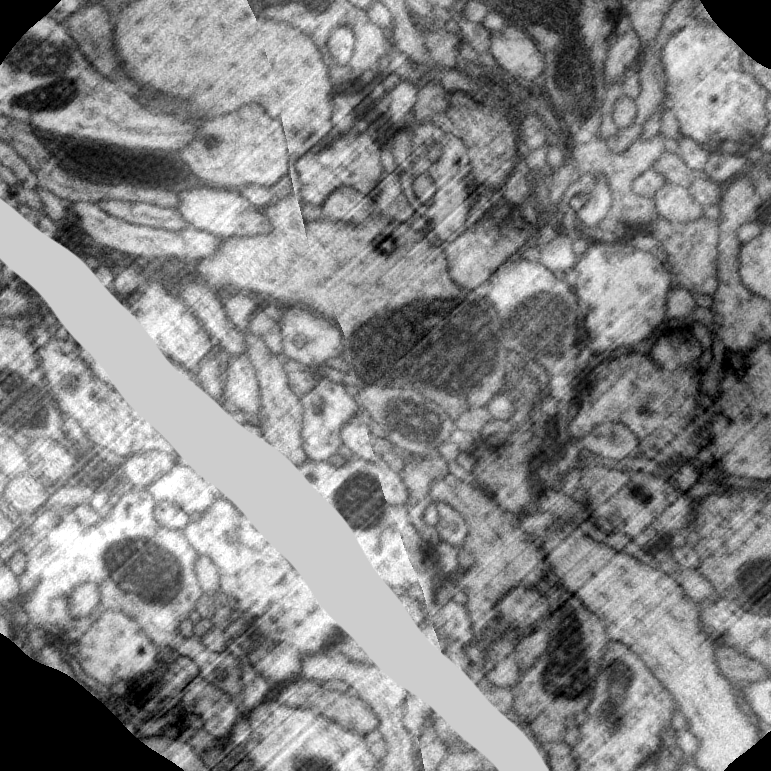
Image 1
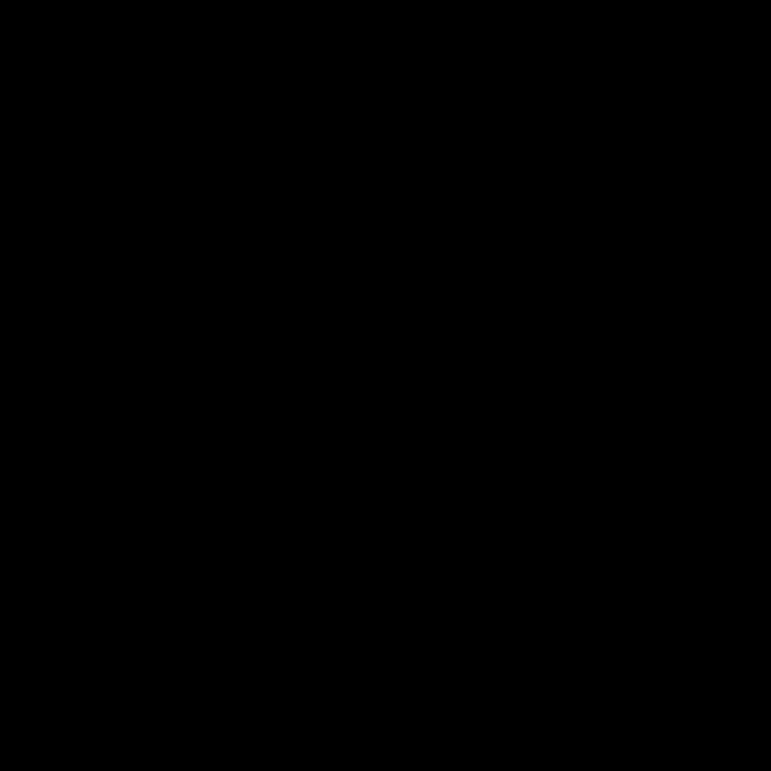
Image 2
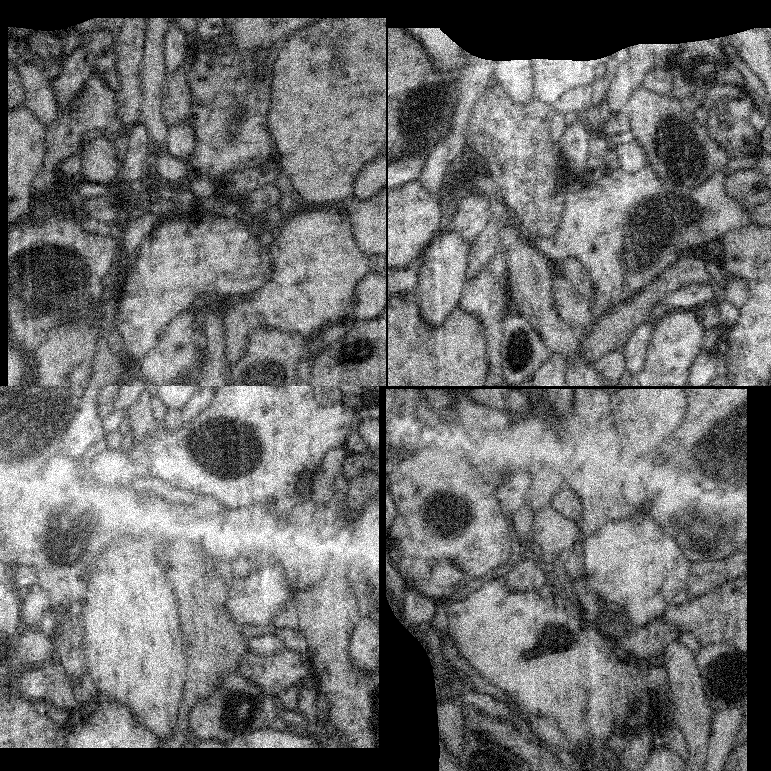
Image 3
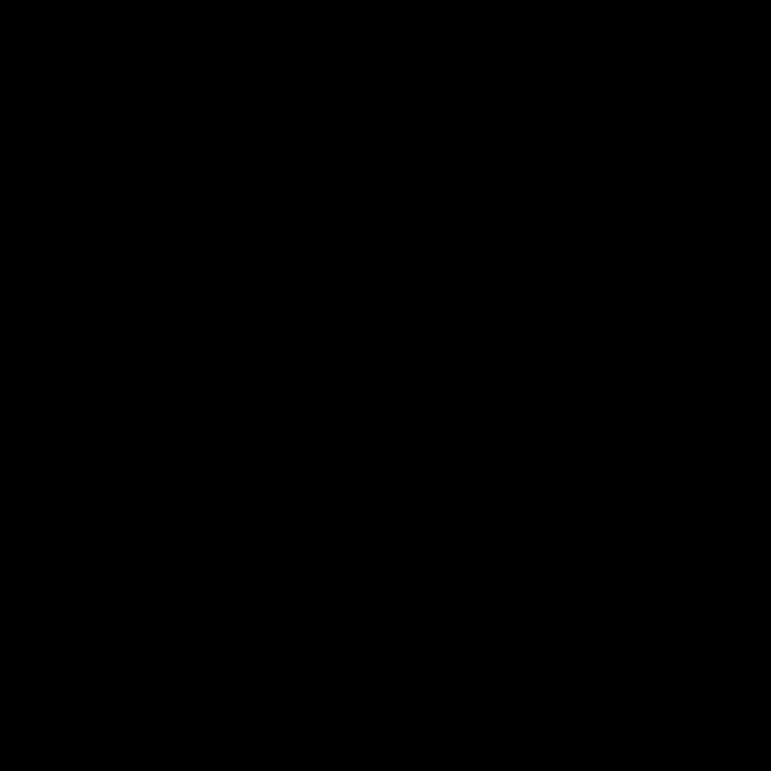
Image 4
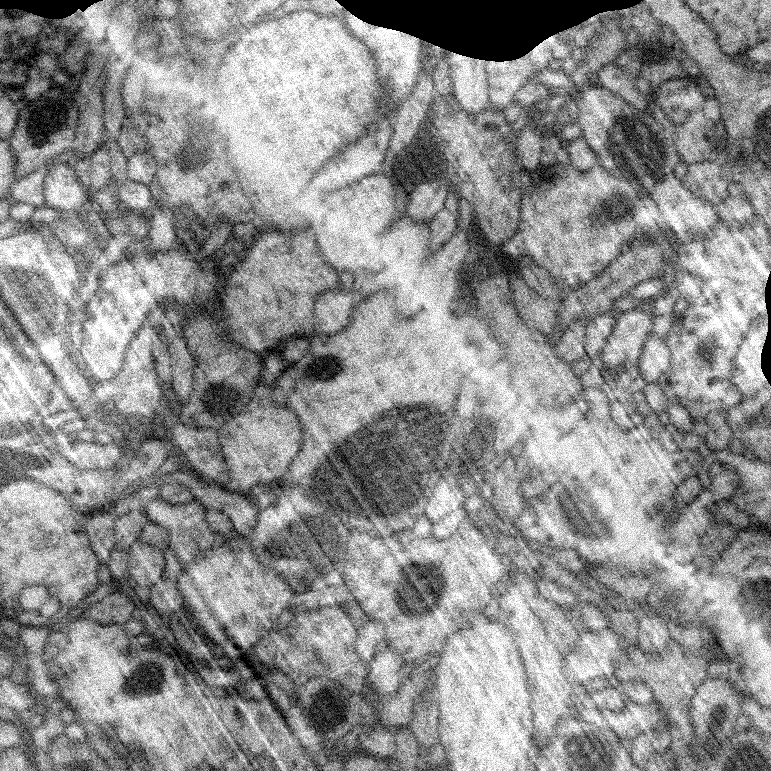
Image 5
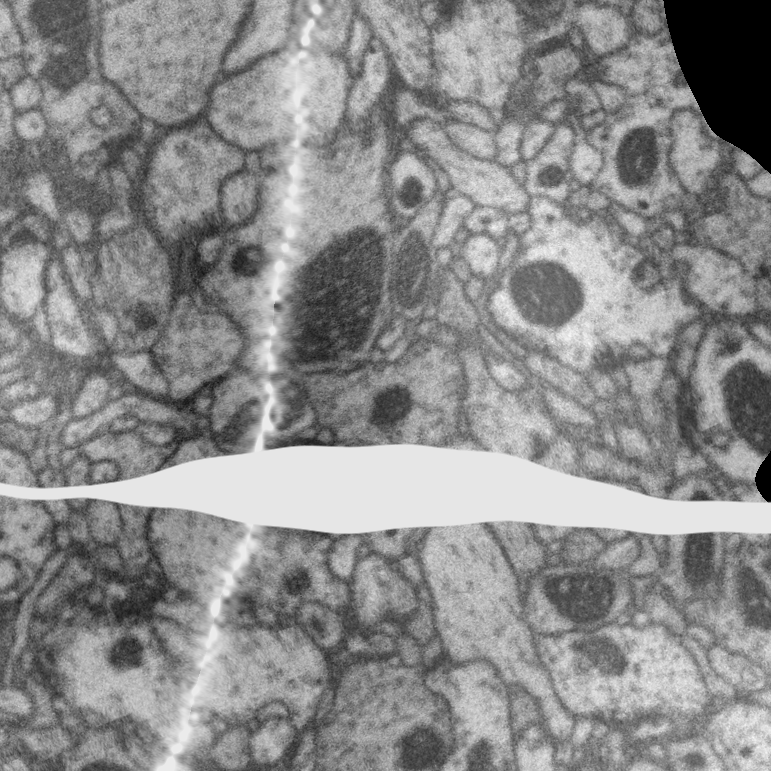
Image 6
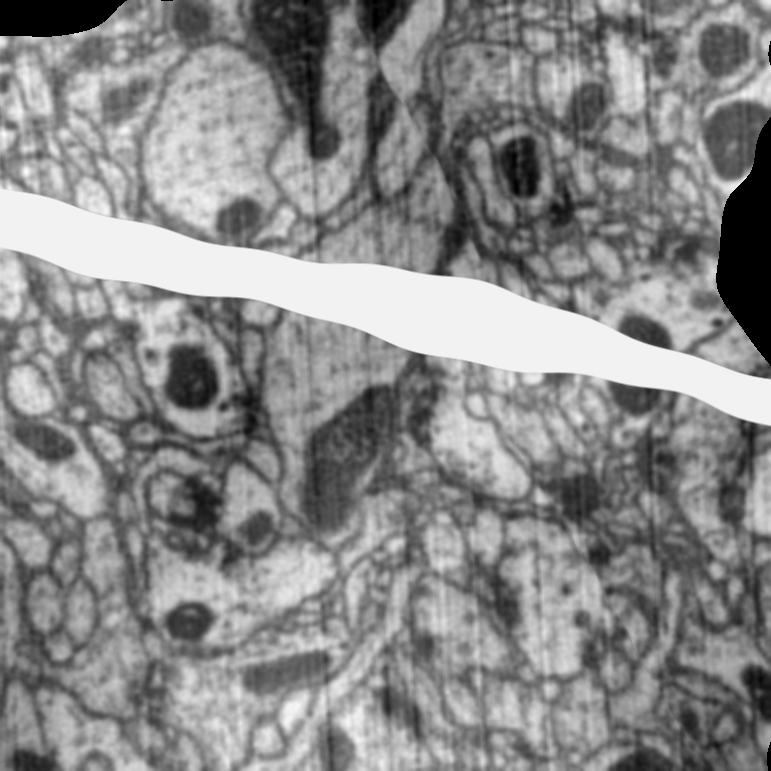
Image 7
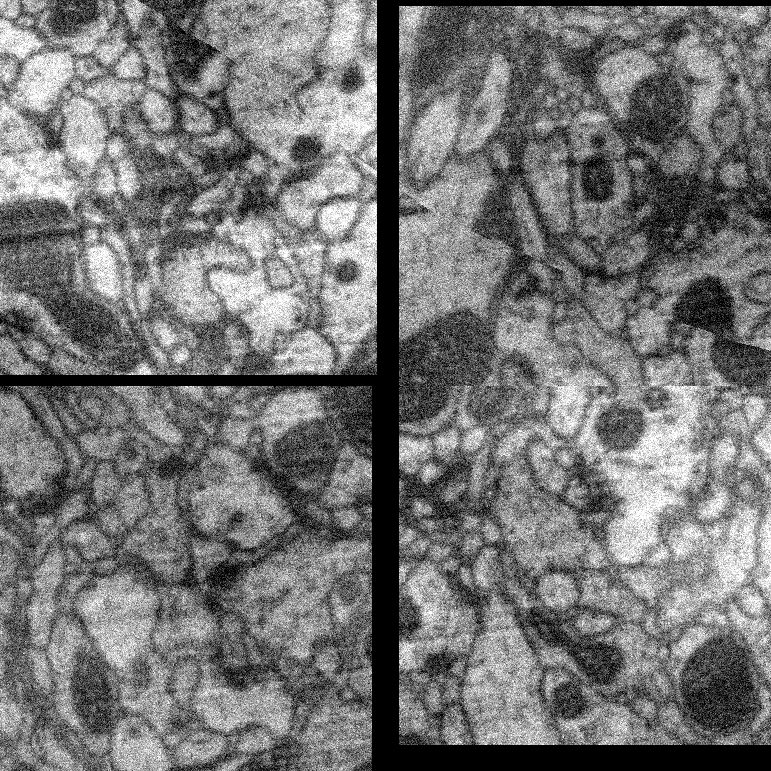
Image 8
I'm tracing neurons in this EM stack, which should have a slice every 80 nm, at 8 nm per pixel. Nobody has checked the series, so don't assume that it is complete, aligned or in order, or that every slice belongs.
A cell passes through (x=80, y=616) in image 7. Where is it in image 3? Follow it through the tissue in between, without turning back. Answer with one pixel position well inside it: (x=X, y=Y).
(x=555, y=534)

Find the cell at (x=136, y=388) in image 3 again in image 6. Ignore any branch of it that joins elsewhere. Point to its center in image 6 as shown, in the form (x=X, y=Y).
(x=457, y=209)

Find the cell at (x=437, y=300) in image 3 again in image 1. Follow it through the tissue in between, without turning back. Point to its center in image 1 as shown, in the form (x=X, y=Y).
(x=223, y=214)

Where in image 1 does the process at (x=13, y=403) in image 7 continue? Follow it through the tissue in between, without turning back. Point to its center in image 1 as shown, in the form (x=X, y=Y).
(x=516, y=52)

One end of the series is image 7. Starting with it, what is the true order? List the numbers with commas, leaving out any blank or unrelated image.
7, 8, 1, 6, 5, 3

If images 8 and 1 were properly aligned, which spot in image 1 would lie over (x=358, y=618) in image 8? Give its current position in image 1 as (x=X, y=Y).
(x=634, y=466)

